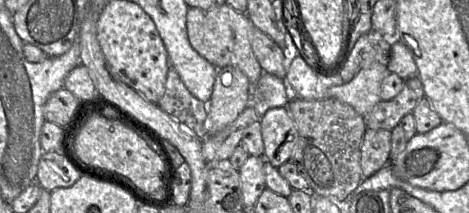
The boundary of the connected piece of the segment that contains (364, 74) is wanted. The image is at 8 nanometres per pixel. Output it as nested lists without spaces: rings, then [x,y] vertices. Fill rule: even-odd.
[[[373,62],[363,67],[350,82],[328,88],[326,98],[337,98],[352,106],[361,116],[366,117],[382,100],[381,84],[388,73],[387,65]]]

